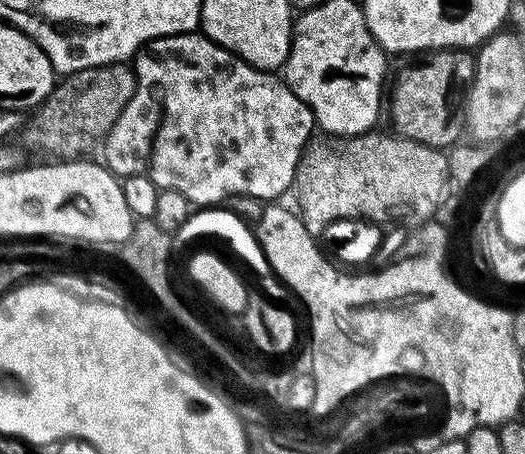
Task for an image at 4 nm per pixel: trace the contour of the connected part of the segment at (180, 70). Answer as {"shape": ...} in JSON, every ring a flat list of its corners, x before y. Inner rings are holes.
{"shape":[[199,31,179,32,176,36,160,36,157,40,149,40,143,48,134,56,134,71,136,73,136,88,130,102,121,110,117,117,113,119,112,128,108,132,106,142,104,144,105,165,109,171,114,174,125,176,144,176,155,182,159,189,168,189,170,191,178,191,184,199,188,200,192,206,220,206,225,203,227,196,249,196,252,200,272,200,268,202,276,202,284,191,291,189,296,183,296,167,300,161,300,156,305,148,309,147,310,141,314,136,316,128,316,119,310,110,310,106,306,106,306,102,302,102,302,98,298,98,298,94,294,94,294,90,290,90,290,86,275,71,256,68,253,64,248,64,241,56,236,56,230,50,226,50,220,44,215,44,209,36,201,34],[174,104,180,104,180,112,167,112,168,107],[168,114,180,114,180,136,172,136,172,138,160,138,163,130,176,130,176,124,170,124],[164,142,176,142,176,146,162,146],[180,144,180,156,176,156,172,150,178,150],[156,152,170,152,168,156,156,156]]}

